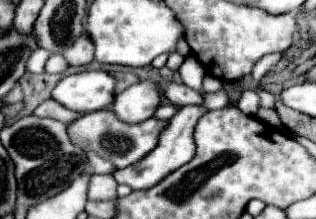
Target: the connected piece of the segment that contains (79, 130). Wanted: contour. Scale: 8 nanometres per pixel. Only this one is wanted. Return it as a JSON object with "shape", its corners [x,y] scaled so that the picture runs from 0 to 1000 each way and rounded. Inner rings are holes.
{"shape":[[[329,498],[329,507],[272,516],[272,525],[247,534],[241,553],[215,562],[215,616],[241,671],[253,671],[266,689],[291,680],[323,726],[361,744],[367,772],[392,772],[392,763],[443,735],[456,708],[468,708],[500,662],[500,626],[525,580],[532,580],[532,553],[506,553],[506,543],[468,543],[456,562],[411,571],[411,562],[380,553],[354,498]]]}

